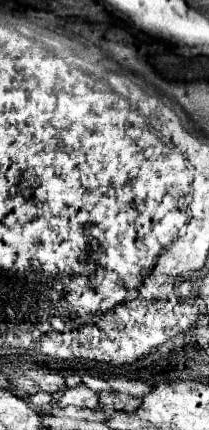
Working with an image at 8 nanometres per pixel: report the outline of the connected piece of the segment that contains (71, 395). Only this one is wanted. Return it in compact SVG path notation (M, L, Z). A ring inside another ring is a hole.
M80 384L76 388L66 390L60 398L56 396L56 404L58 406L78 406L78 408L98 408L98 394L94 390L90 390L88 386Z

